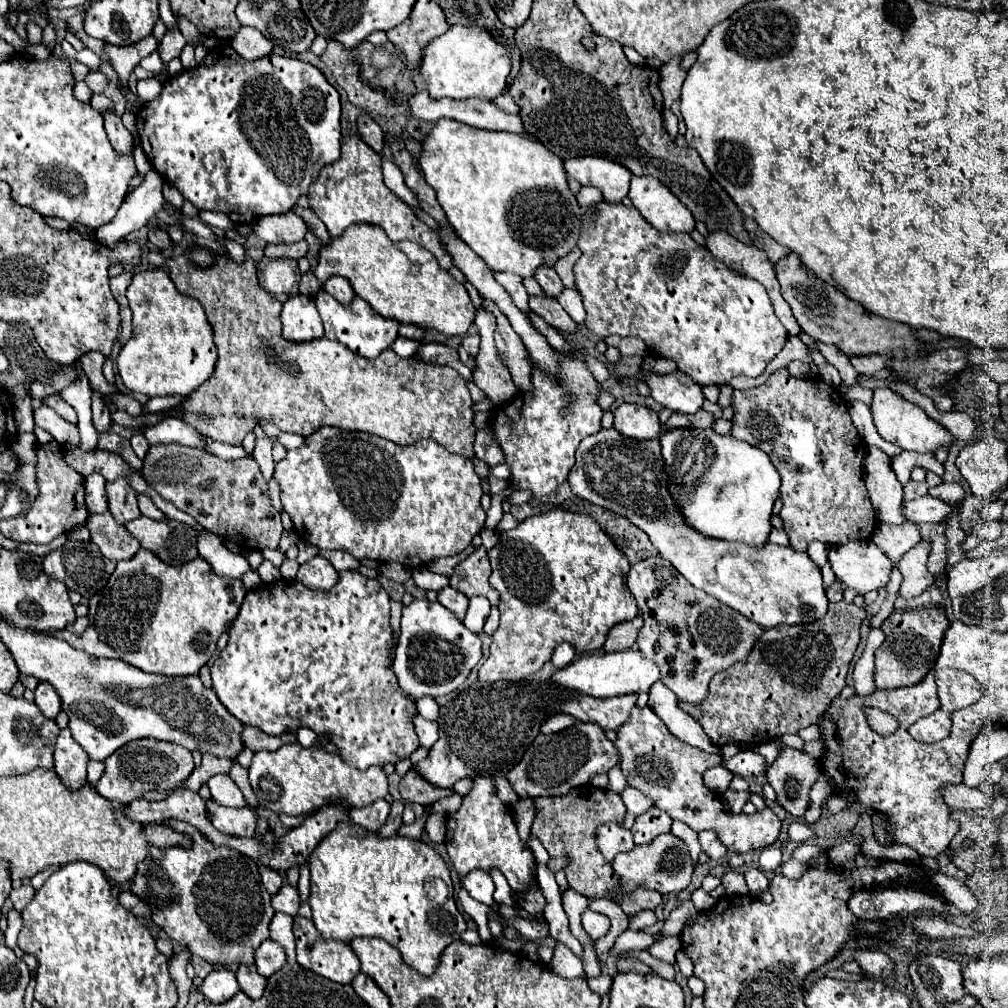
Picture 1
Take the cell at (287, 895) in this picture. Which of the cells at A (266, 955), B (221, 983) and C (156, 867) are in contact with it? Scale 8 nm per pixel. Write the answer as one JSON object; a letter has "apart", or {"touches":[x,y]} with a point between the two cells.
{"A":"apart","B":"apart","C":{"touches":[272,905]}}

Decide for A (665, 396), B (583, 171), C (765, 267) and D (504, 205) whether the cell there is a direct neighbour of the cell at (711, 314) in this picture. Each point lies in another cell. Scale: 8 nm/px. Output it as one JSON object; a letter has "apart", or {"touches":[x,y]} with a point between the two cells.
{"A":{"touches":[690,377]},"B":{"touches":[612,203]},"C":{"touches":[753,279]},"D":{"touches":[580,233]}}

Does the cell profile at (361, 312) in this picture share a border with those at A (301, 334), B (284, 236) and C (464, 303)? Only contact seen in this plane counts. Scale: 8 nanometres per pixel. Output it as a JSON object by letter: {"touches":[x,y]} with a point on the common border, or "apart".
{"A":{"touches":[319,315]},"B":"apart","C":{"touches":[375,309]}}

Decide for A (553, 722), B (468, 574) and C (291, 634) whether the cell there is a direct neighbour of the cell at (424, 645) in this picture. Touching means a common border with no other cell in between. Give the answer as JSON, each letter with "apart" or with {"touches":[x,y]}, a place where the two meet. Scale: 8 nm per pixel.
{"A":"apart","B":"apart","C":{"touches":[399,684]}}

